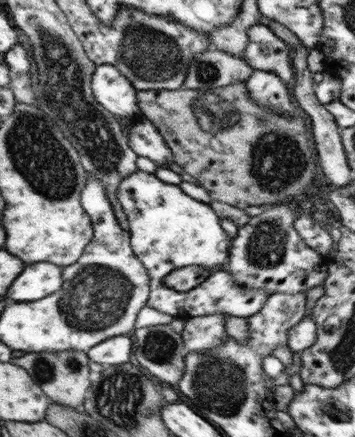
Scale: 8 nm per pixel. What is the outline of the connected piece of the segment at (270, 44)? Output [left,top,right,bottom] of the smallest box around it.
[244,23,294,84]

